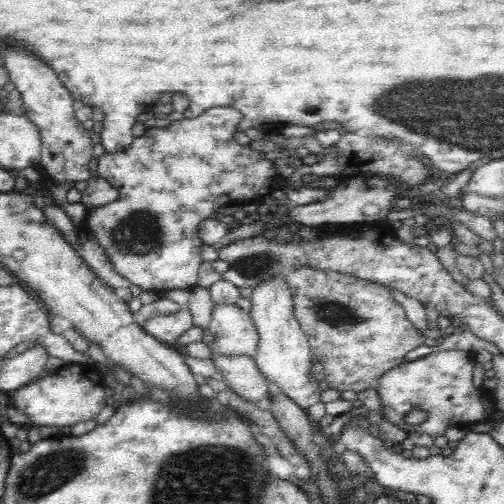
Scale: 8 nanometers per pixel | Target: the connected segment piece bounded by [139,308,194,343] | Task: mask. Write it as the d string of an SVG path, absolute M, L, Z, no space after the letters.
M180 308L176 314L154 316L154 318L144 320L139 326L161 343L172 343L178 336L188 332L188 329L194 326L194 321L192 321L192 315L188 308Z

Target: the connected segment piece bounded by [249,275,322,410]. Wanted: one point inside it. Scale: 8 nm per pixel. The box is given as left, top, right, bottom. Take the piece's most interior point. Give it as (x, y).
(283, 356)

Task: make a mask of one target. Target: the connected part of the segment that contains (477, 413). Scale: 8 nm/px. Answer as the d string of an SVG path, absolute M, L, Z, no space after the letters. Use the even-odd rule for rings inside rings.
M444 350L434 351L427 356L414 361L404 361L397 368L390 369L384 376L380 376L375 386L380 406L382 406L382 416L388 420L390 424L395 424L398 428L405 431L407 434L415 432L424 432L432 439L444 436L449 426L461 426L464 422L480 422L484 418L490 417L490 410L486 412L486 404L482 400L478 389L473 384L473 368L476 365L473 353L461 350ZM412 410L426 410L428 412L428 420L420 426L410 426L404 422L404 417Z

